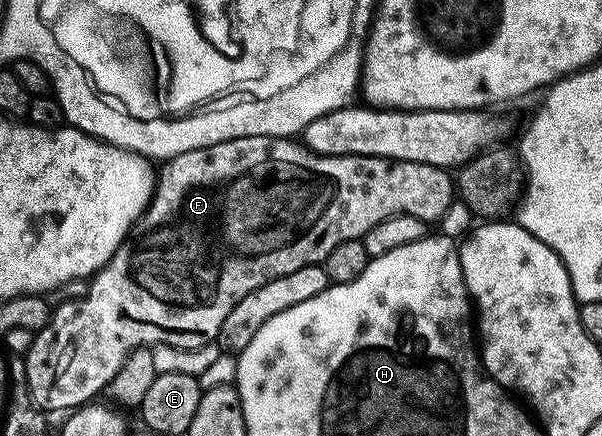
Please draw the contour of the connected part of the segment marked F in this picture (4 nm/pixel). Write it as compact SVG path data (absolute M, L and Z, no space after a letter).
M238 137L210 145L204 149L185 151L181 155L170 158L167 165L157 177L155 196L147 206L146 213L134 226L128 240L120 245L103 269L90 278L86 296L82 299L67 299L63 306L56 308L51 314L50 323L34 334L30 347L27 348L27 389L30 400L44 411L51 409L75 409L94 402L98 393L102 394L107 385L122 367L123 361L130 352L139 346L154 347L159 344L172 345L174 348L197 350L202 345L214 342L221 331L221 323L225 323L225 315L237 307L240 299L245 299L249 291L257 291L261 283L269 283L269 279L277 279L281 275L289 275L301 267L320 264L327 258L329 251L342 241L358 241L363 238L381 219L389 219L393 215L408 213L428 223L442 222L447 210L457 197L457 185L452 174L446 169L435 165L426 165L416 161L388 161L386 157L362 157L347 154L345 157L326 157L314 153L306 145L290 137Z

